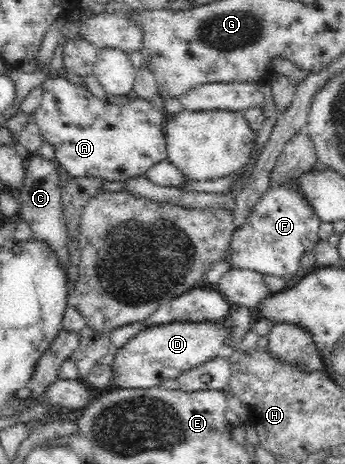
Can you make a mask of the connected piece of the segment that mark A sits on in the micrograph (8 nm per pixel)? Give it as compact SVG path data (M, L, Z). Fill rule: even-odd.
M61 75L46 79L41 90L41 104L33 116L38 124L46 144L51 143L55 149L56 160L71 177L95 177L106 181L125 181L129 178L143 176L157 161L168 158L165 123L167 114L163 109L157 110L150 100L142 98L129 99L124 105L101 101L87 87L77 86Z

